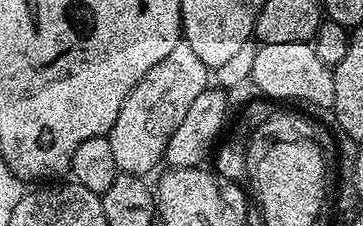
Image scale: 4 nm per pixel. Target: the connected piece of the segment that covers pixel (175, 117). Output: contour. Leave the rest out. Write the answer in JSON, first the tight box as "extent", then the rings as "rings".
{"extent":[108,42,211,178],"rings":[[[184,42],[172,46],[172,51],[163,60],[156,62],[156,66],[152,66],[152,70],[148,70],[148,74],[144,74],[144,78],[140,78],[140,82],[132,90],[132,94],[128,94],[128,98],[124,98],[124,106],[120,106],[120,115],[116,117],[116,122],[108,137],[112,146],[112,154],[116,157],[119,173],[146,178],[158,163],[160,165],[163,163],[168,138],[172,138],[172,134],[176,134],[176,126],[180,126],[180,122],[184,122],[184,117],[192,107],[192,102],[196,102],[196,98],[200,98],[200,94],[204,94],[204,90],[211,80],[211,69],[206,68],[204,62],[200,62],[200,57],[192,51],[192,46],[188,46]]]}

